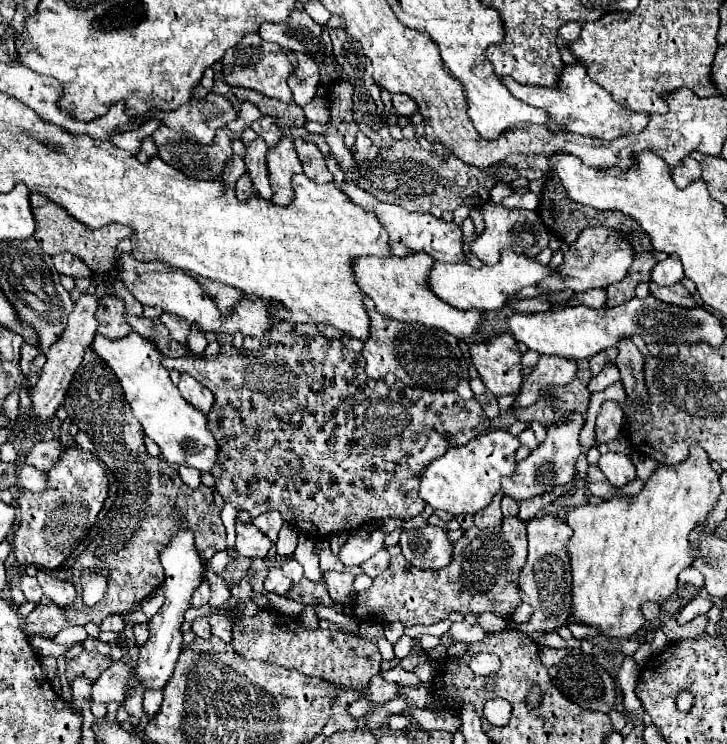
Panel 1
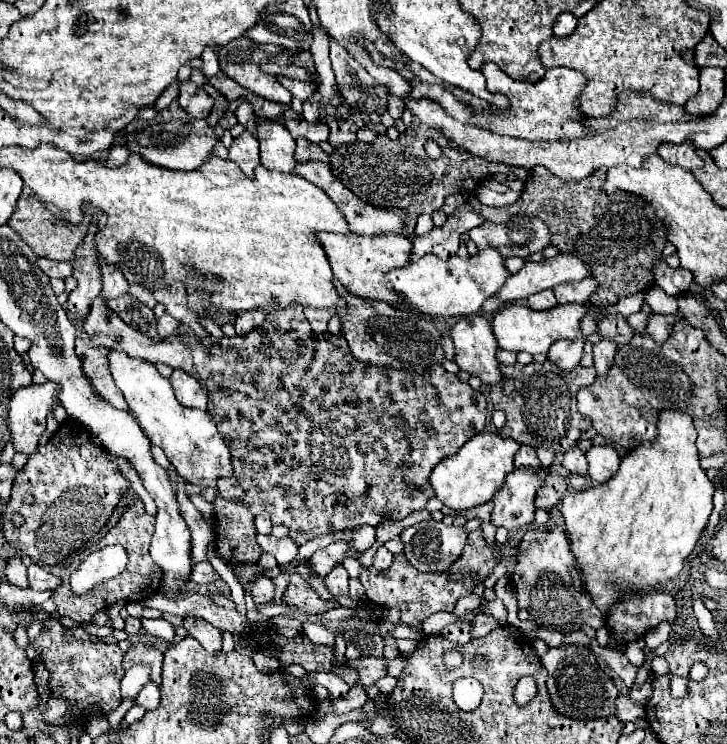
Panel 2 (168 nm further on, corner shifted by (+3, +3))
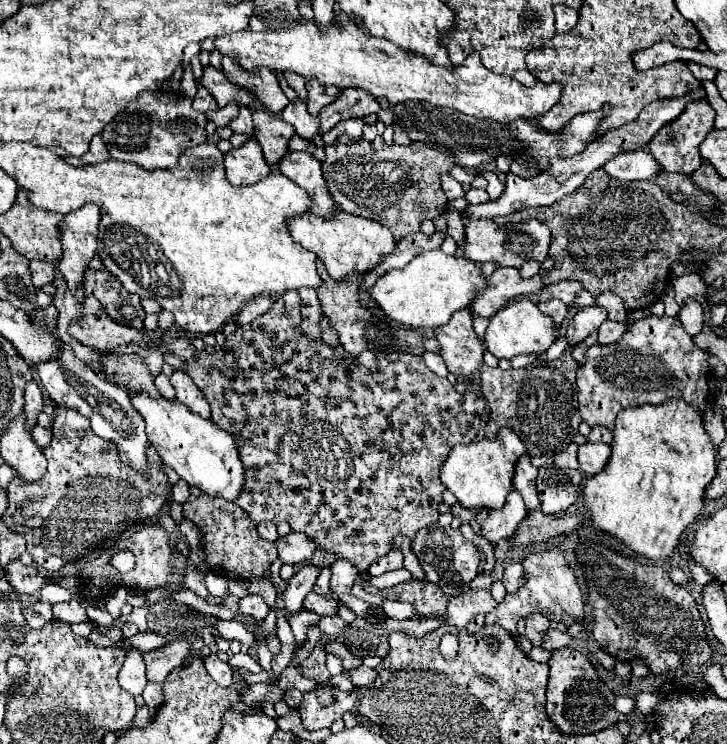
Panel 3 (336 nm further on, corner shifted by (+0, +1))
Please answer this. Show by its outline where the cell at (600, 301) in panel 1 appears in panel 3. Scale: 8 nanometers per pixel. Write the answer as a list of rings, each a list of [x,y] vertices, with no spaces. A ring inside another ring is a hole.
[[[563,280],[557,284],[549,284],[541,290],[539,300],[551,300],[551,298],[559,298],[561,302],[565,302],[567,306],[571,306],[577,298],[577,294],[583,290],[583,286],[575,280]]]

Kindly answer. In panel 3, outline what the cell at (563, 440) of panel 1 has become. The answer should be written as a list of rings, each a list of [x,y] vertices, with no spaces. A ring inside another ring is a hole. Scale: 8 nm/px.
[[[511,490],[507,496],[507,502],[503,508],[489,510],[487,520],[481,524],[481,532],[489,542],[499,542],[501,538],[509,538],[515,534],[519,524],[527,520],[529,512],[527,506],[523,504],[523,496],[519,492]]]

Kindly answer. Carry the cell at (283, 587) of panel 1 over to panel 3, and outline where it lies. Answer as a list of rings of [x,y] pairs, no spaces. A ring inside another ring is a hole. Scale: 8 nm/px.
[[[247,594],[245,598],[241,598],[239,608],[245,616],[253,616],[253,618],[259,618],[259,620],[265,620],[265,616],[269,612],[267,602],[259,594]]]

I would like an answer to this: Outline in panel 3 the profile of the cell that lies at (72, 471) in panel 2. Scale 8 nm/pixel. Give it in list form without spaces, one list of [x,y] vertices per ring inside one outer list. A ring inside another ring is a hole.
[[[56,406],[55,411],[59,412],[54,412],[56,418],[52,426],[52,440],[43,450],[47,459],[46,473],[34,483],[25,483],[19,478],[11,480],[6,488],[9,508],[1,520],[9,526],[9,514],[17,510],[13,504],[23,502],[21,514],[25,518],[43,518],[41,528],[17,528],[19,534],[25,534],[27,552],[33,556],[35,564],[49,572],[57,572],[65,564],[73,562],[73,550],[87,550],[89,560],[83,566],[83,574],[87,580],[99,582],[101,578],[109,576],[109,570],[113,570],[107,566],[111,554],[123,548],[121,532],[135,522],[147,524],[153,520],[163,508],[165,500],[171,496],[171,484],[161,472],[161,458],[151,444],[147,446],[151,472],[149,478],[143,478],[139,472],[121,462],[115,444],[105,442],[91,432],[87,418],[73,412],[75,410],[60,406]],[[81,430],[85,432],[83,436],[79,436]],[[49,494],[61,494],[61,498],[51,498]]]

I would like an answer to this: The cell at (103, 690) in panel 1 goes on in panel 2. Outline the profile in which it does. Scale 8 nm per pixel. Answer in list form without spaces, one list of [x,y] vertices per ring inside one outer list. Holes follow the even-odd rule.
[[[138,644],[132,646],[126,654],[124,654],[124,668],[130,668],[134,664],[142,664],[148,662],[152,666],[152,682],[160,686],[160,670],[162,670],[162,652],[154,646],[146,646],[146,644]]]

